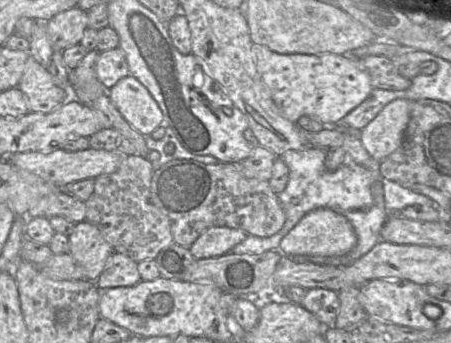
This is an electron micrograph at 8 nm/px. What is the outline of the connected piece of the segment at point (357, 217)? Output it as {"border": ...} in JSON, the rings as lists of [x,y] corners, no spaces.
{"border":[[[309,147],[304,150],[289,150],[280,157],[289,169],[289,179],[284,191],[278,194],[286,220],[276,234],[270,237],[247,237],[234,246],[229,253],[262,254],[278,250],[281,240],[310,211],[319,208],[331,209],[345,216],[352,224],[357,236],[356,246],[342,256],[289,256],[295,263],[314,263],[319,265],[348,266],[367,254],[381,239],[380,231],[390,214],[398,214],[411,205],[433,206],[434,202],[425,195],[416,193],[408,187],[387,180],[368,168],[347,160],[335,171],[325,167],[327,148]]]}

